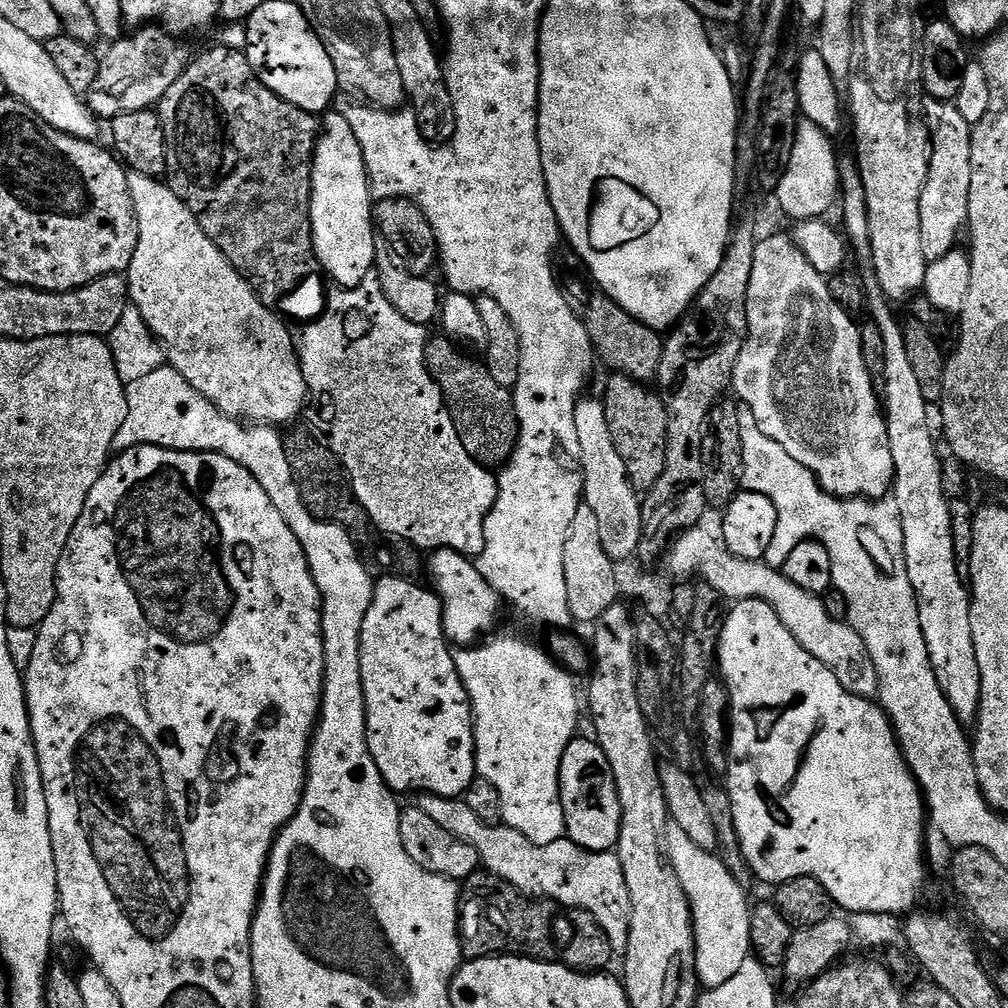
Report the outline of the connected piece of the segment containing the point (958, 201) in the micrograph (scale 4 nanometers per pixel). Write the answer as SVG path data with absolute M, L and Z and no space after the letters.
M925 99L924 120L928 123L928 136L932 140L932 153L926 186L920 199L920 217L922 218L922 254L928 261L942 258L957 247L956 239L962 236L968 222L968 203L970 202L970 154L972 153L973 125L958 114L955 103L946 100Z

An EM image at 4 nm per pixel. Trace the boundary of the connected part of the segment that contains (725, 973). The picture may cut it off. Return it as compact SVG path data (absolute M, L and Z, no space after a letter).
M669 823L664 829L664 846L668 861L682 882L688 904L692 908L692 929L696 939L696 978L705 989L722 986L722 982L738 972L742 962L750 959L752 935L750 918L752 908L748 904L745 885L734 878L716 852L707 852L696 846L682 826Z

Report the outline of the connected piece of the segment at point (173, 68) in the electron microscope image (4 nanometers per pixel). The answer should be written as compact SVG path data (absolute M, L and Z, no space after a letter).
M145 26L111 43L108 46L108 52L103 53L100 59L98 76L86 97L88 108L96 118L108 122L122 114L155 109L166 94L166 90L170 90L170 86L174 86L176 79L184 73L190 63L190 55L188 56L187 50L176 48L175 43L177 44L177 41L172 33L165 32L160 26Z

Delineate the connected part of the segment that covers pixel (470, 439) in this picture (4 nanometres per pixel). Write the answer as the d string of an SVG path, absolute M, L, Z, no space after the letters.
M438 334L425 343L424 361L442 390L444 404L454 422L454 430L458 430L462 446L466 446L470 458L492 470L510 459L520 440L516 398L513 389L494 382L487 363L480 361L479 364L459 351L464 353L448 336Z

